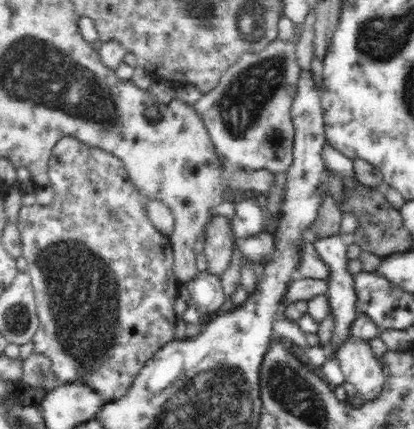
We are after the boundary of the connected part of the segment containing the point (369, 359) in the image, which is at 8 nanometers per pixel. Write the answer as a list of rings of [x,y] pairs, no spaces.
[[[349,338],[336,351],[347,383],[351,383],[365,400],[382,393],[385,377],[382,363],[375,357],[365,340]]]

